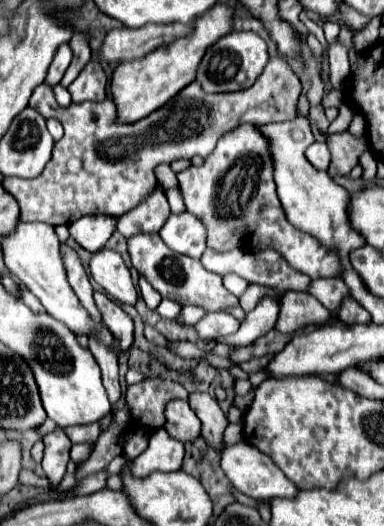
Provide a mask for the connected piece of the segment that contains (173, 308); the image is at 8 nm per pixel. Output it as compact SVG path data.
M162 299L162 303L156 307L156 311L162 315L162 317L168 317L168 319L174 319L178 313L180 313L180 305L172 299Z

